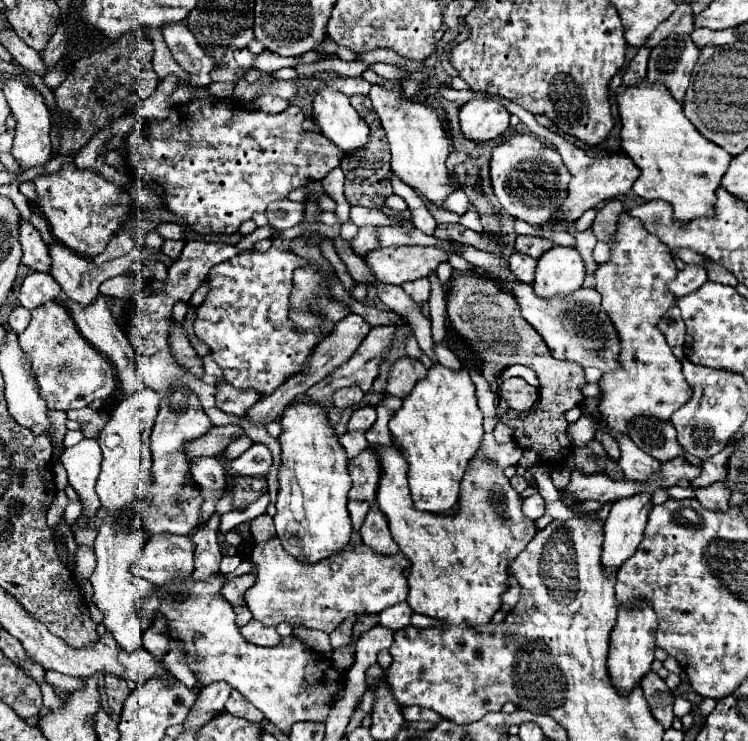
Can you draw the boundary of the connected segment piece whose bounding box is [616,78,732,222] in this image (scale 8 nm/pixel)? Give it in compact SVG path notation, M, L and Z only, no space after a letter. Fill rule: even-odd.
M644 78L632 86L622 86L616 102L622 122L622 150L640 168L640 176L632 190L646 200L658 198L670 202L678 222L688 222L696 216L714 216L714 190L718 188L732 156L694 128L684 116L682 104L664 84L650 84Z

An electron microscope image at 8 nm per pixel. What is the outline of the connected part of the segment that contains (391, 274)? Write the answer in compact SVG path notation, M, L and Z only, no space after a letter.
M378 246L362 256L362 260L378 284L402 284L428 276L448 258L436 246Z

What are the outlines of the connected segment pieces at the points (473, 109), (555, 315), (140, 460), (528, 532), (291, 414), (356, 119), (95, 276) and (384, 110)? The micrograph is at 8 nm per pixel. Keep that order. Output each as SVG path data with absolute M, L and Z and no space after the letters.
M470 100L460 108L460 124L468 140L486 142L506 132L510 126L510 114L498 102Z
M586 282L578 288L572 296L554 296L554 298L540 298L534 294L530 284L514 284L514 296L518 296L518 304L522 306L522 316L528 324L536 328L536 332L544 338L550 352L558 360L572 360L584 366L596 366L600 370L616 368L616 352L618 340L616 330L600 308L600 294Z
M144 388L138 394L122 398L118 406L112 410L108 424L100 432L98 442L104 460L96 482L96 494L100 496L100 502L108 512L120 514L124 508L128 508L134 496L140 494L150 480L150 468L152 468L150 432L154 428L158 408L160 408L160 394L152 388Z
M484 434L476 456L468 462L466 474L460 482L460 498L456 514L432 514L416 510L410 490L408 490L408 462L396 444L378 448L380 456L380 482L376 488L376 504L382 514L388 518L392 538L400 546L400 552L412 562L408 574L408 598L406 602L418 614L440 618L448 624L466 624L466 626L484 626L490 622L494 612L500 608L500 594L508 584L508 564L518 556L520 550L534 538L536 528L534 520L526 518L520 512L520 494L510 486L510 480L504 476L504 470L516 466L520 461L523 449L515 441L498 444L492 434Z
M300 400L286 406L280 424L282 462L278 468L278 512L274 516L276 534L288 554L304 562L318 562L346 548L350 542L352 524L346 502L352 480L348 476L348 458L330 422L330 412L320 402Z
M322 86L312 102L312 116L342 152L354 152L368 140L368 126L352 108L350 96L332 86Z
M52 242L52 244L48 244L48 252L50 252L50 258L52 258L50 274L52 274L52 276L56 278L56 282L62 286L62 292L64 292L70 300L76 300L76 302L80 302L80 304L90 304L90 300L98 296L96 288L98 288L104 280L126 274L133 262L143 261L144 259L138 246L136 246L130 254L116 258L105 264L100 264L100 266L96 266L90 258L72 252L70 248L66 248L66 246L60 244L60 242Z
M372 84L370 88L370 100L374 110L378 112L378 118L382 122L382 128L386 130L392 160L390 166L412 188L420 190L428 200L442 206L444 198L454 190L448 184L448 170L446 170L446 156L450 154L450 140L444 130L444 124L440 120L440 114L434 106L426 102L418 102L412 98L406 98L404 90L392 90L382 84Z

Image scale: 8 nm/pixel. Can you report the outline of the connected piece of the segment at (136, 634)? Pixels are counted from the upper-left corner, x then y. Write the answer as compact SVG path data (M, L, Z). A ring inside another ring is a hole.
M134 516L134 532L128 536L118 534L110 524L102 524L96 536L94 552L96 552L96 570L90 576L90 582L94 586L94 604L104 616L104 626L108 632L112 632L114 640L118 642L120 650L134 652L142 646L144 632L152 626L152 618L156 616L156 610L160 606L160 596L156 596L154 584L148 584L146 580L132 576L130 566L138 558L140 548L148 540L144 532L140 532L140 518Z

